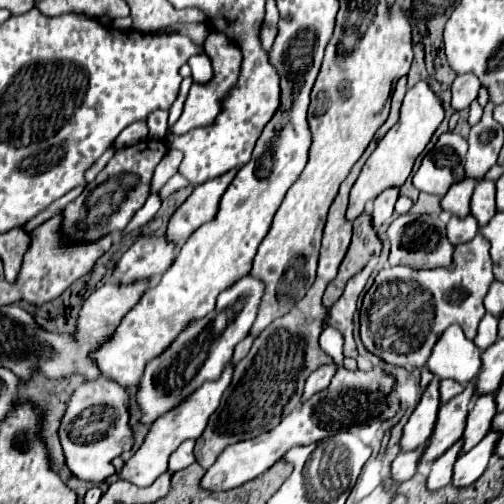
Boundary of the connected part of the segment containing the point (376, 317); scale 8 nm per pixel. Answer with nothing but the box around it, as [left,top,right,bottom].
[360,234,494,368]

